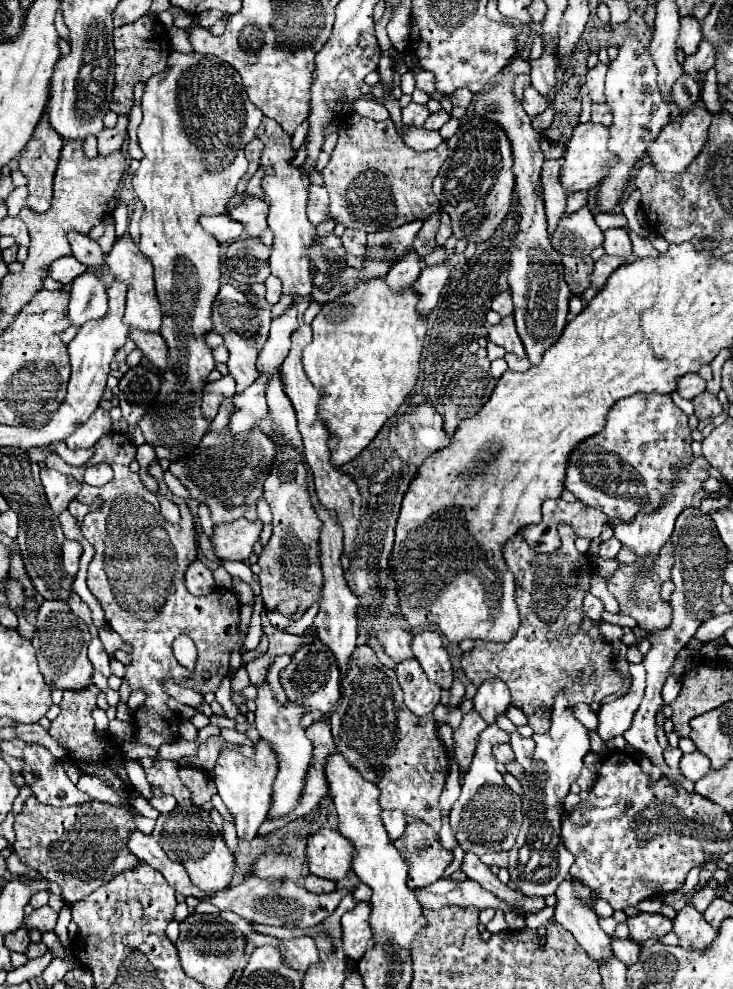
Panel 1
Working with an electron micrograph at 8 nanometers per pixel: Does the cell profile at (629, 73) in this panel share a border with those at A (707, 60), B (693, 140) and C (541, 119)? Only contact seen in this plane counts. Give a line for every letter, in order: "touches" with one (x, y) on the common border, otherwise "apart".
A: touches (689, 73)
B: touches (657, 135)
C: apart

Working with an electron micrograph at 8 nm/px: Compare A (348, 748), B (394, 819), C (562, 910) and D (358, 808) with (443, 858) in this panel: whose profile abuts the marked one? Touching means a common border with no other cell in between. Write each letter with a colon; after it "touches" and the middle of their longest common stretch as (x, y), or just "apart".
A: touches (427, 824)
B: touches (402, 832)
C: apart
D: touches (406, 863)

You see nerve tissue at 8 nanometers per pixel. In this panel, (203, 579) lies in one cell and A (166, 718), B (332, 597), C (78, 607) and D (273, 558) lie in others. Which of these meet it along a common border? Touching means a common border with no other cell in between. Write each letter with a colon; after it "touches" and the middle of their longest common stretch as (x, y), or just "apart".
A: touches (186, 586)
B: apart
C: apart
D: apart

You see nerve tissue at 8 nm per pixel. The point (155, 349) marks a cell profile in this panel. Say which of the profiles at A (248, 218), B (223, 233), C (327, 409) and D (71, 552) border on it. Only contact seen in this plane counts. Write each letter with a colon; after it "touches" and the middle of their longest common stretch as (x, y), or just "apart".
A: apart
B: apart
C: apart
D: apart

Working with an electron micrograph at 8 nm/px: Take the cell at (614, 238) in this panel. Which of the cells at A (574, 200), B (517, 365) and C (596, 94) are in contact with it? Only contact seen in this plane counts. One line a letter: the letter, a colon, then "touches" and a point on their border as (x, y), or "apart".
A: apart
B: apart
C: apart

